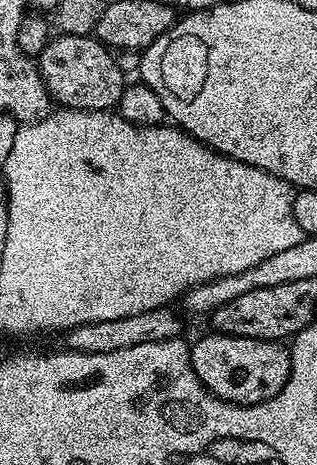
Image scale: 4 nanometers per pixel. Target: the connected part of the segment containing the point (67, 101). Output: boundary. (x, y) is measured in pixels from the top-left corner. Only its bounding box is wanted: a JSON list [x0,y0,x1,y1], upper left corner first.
[36,34,127,112]

